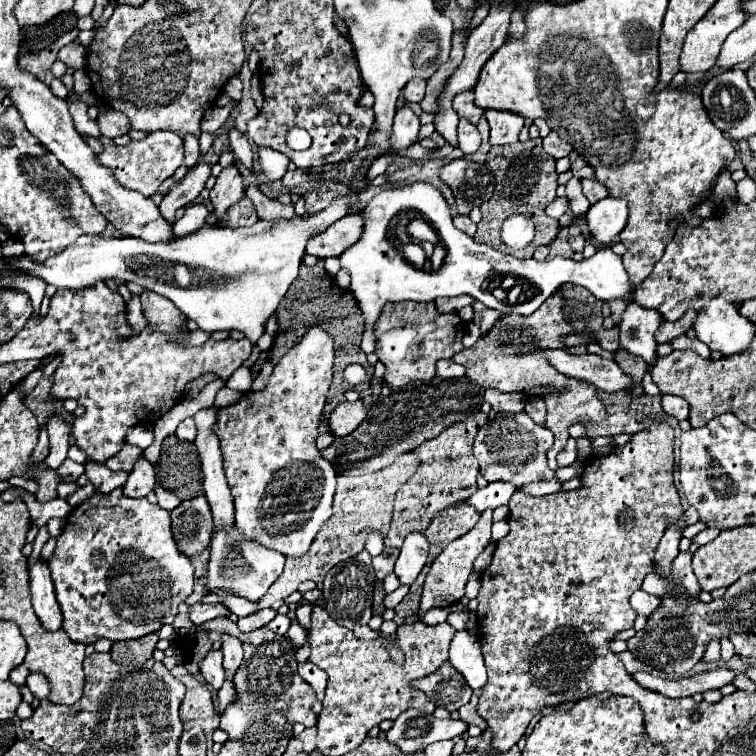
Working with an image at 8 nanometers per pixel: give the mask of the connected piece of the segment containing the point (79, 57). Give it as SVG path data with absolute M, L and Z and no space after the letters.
M71 42L69 46L65 46L59 52L59 60L63 60L67 66L71 66L75 70L85 70L85 66L87 66L85 46L81 46L79 42Z

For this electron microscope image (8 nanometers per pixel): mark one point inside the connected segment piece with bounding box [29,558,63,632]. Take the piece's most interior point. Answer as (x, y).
(46, 607)

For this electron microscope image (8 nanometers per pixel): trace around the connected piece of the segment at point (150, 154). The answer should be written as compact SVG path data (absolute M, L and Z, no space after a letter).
M151 132L145 140L133 140L129 146L105 146L99 154L99 160L113 170L115 178L129 190L137 190L145 196L153 196L163 180L173 176L181 166L183 158L183 140L173 132Z

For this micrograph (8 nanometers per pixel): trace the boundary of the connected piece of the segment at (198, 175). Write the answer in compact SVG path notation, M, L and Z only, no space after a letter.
M203 156L195 168L189 168L189 172L185 174L185 178L181 182L177 182L161 200L159 204L159 210L161 210L161 216L173 224L175 222L175 212L179 208L185 208L189 206L199 194L201 190L205 188L205 182L207 178L211 176L211 162L207 156Z

